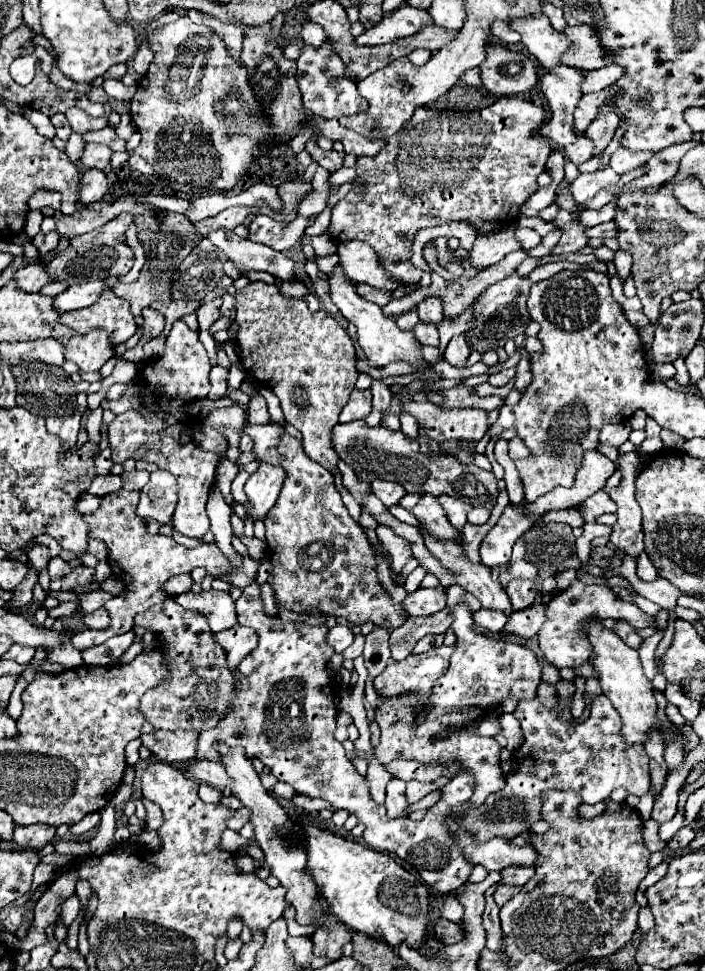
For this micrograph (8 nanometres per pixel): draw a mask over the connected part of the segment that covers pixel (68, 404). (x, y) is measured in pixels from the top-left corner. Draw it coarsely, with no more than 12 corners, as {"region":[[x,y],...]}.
{"region":[[12,367],[16,405],[76,445],[76,385],[62,367]]}

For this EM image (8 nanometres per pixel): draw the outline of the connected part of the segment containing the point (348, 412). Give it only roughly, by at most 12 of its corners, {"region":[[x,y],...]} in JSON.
{"region":[[354,389],[340,423],[366,419],[370,389]]}

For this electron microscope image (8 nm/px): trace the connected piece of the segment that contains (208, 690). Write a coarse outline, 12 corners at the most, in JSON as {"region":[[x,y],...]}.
{"region":[[168,599],[144,613],[172,679],[142,695],[154,729],[210,729],[232,671],[206,617]]}

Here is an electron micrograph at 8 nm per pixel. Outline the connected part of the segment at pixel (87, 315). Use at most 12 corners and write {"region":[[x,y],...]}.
{"region":[[106,289],[90,307],[62,313],[76,335],[104,329],[112,345],[136,331],[130,303]]}

